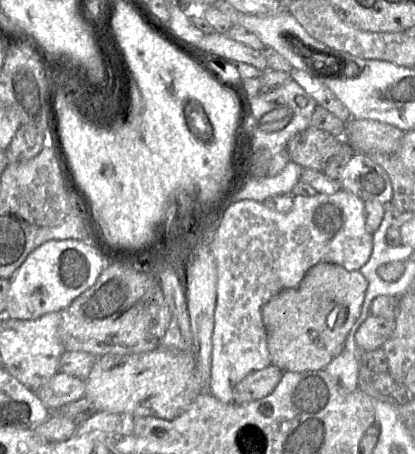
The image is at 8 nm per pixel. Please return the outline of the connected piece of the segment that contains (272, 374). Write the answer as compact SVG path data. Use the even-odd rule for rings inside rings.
M270 364L242 379L234 389L236 404L244 404L269 395L279 384L284 371Z

